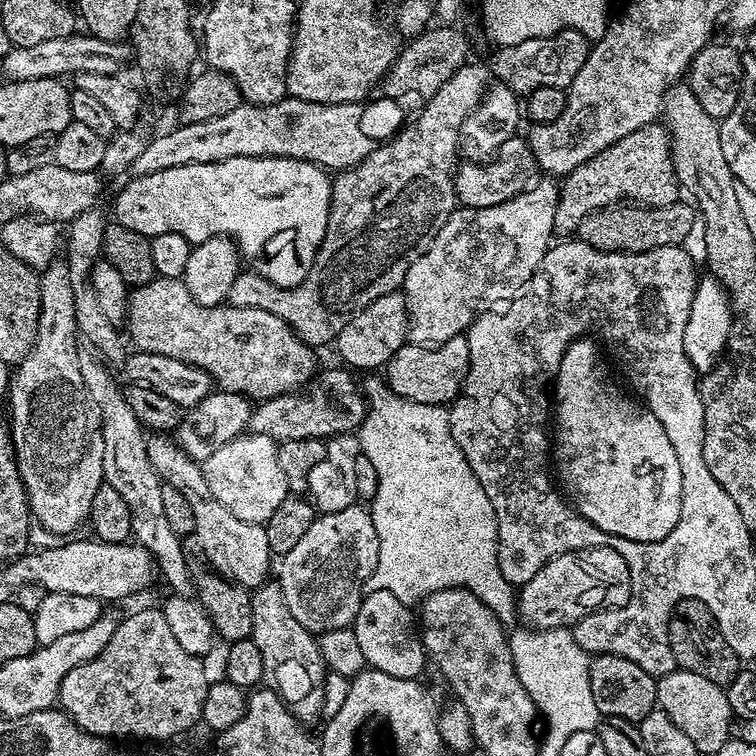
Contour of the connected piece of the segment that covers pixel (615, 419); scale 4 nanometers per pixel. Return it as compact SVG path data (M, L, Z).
M592 338L575 340L554 373L554 468L560 471L559 483L562 488L564 483L567 499L598 530L627 540L658 542L674 530L684 508L682 466L678 466L678 454L674 454L662 422L639 399L628 397L612 381L599 347Z

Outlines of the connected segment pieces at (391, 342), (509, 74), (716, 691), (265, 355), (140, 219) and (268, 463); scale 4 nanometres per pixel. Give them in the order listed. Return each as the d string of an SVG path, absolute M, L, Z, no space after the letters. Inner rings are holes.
M397 290L390 294L382 294L370 306L366 306L361 312L350 318L346 326L337 334L334 341L334 349L341 356L343 363L349 369L372 368L368 370L380 370L387 365L390 357L408 339L408 307L404 301L403 291Z
M564 28L553 36L518 42L499 53L501 56L496 60L496 76L500 80L497 81L517 94L531 94L541 88L567 89L574 82L578 70L582 70L589 47L590 41L573 28Z
M677 670L659 677L656 681L656 706L661 708L666 714L670 714L674 726L678 726L678 730L682 730L690 737L690 742L694 742L694 746L702 754L710 754L714 750L722 750L722 746L728 743L733 735L734 717L730 710L730 702L728 701L728 693L725 685L710 682L710 678L702 678L702 674L694 674Z
M157 276L155 280L132 288L128 297L127 328L127 339L135 351L166 354L166 358L178 358L178 362L198 366L206 370L206 374L214 381L217 389L237 392L256 402L269 400L287 392L299 392L318 372L316 356L312 353L315 351L297 336L285 320L278 318L278 314L270 314L257 308L235 308L227 302L207 308L194 302L190 290L186 290L183 279Z
M243 156L242 158L226 158L222 162L210 162L209 164L191 164L190 166L174 166L170 170L158 170L158 174L146 174L145 176L132 176L129 184L116 196L115 219L122 226L130 230L138 230L138 234L146 237L154 237L158 234L176 231L182 234L192 245L201 244L215 236L227 236L240 250L240 255L250 263L251 271L259 276L265 276L274 286L279 288L296 288L310 274L310 270L316 261L318 250L322 246L322 238L326 234L328 215L330 214L330 202L332 201L332 180L329 173L318 164L311 164L305 160L294 158L282 158L281 156Z
M245 434L226 442L226 446L214 450L210 458L202 462L206 486L210 486L210 494L234 514L234 518L242 518L242 522L254 522L255 524L267 524L270 514L282 506L282 502L290 495L286 474L282 474L282 466L278 466L278 454L276 453L277 441L266 438L265 436L254 436Z

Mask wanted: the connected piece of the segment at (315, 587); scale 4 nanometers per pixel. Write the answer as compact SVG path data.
M355 503L346 510L317 515L310 530L306 530L306 534L298 541L298 546L294 546L294 550L290 550L290 554L286 554L279 561L278 583L286 598L286 606L290 606L290 614L294 614L294 618L298 618L298 622L302 622L302 626L306 626L308 632L319 634L346 628L355 622L364 584L377 566L378 534L374 530L371 511Z

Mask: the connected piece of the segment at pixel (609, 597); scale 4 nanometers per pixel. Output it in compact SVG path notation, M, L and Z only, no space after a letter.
M607 546L602 548L583 548L556 556L542 570L530 578L530 582L519 585L516 598L516 610L521 620L533 630L550 630L551 628L571 629L582 618L592 612L620 608L632 597L632 575L628 569L626 558L618 554L618 550Z

